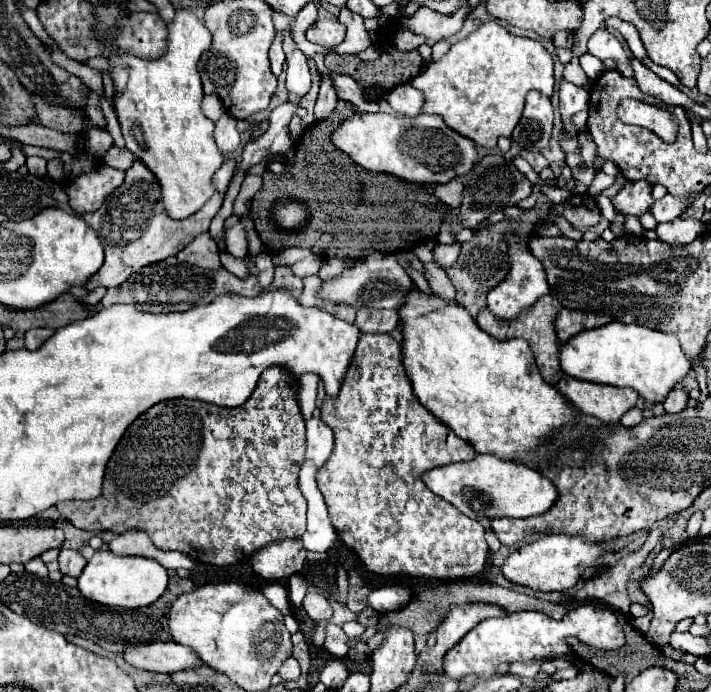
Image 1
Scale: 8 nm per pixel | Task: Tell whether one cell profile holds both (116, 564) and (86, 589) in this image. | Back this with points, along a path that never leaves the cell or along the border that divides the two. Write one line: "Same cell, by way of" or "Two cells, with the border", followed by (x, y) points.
Same cell, by way of (99, 576)

